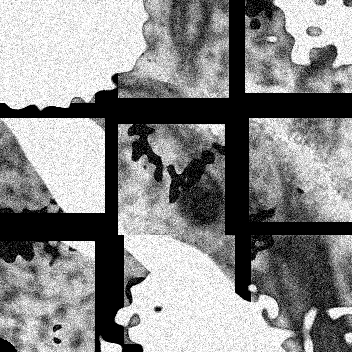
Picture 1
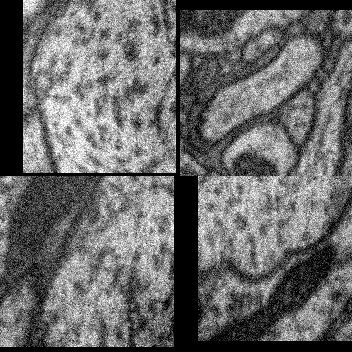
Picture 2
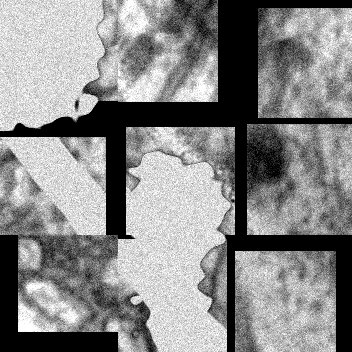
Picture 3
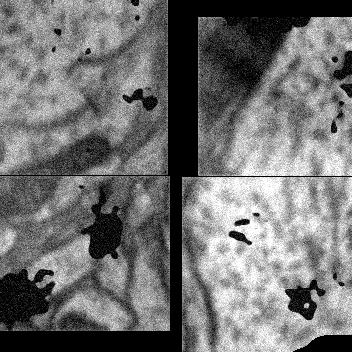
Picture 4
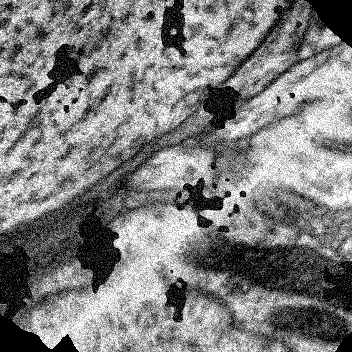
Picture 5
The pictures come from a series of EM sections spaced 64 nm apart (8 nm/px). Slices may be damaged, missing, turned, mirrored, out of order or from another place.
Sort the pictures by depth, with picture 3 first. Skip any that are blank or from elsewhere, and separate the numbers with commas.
3, 1, 2, 5, 4

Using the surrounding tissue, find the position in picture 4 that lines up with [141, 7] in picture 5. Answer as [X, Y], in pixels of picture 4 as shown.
[305, 268]

